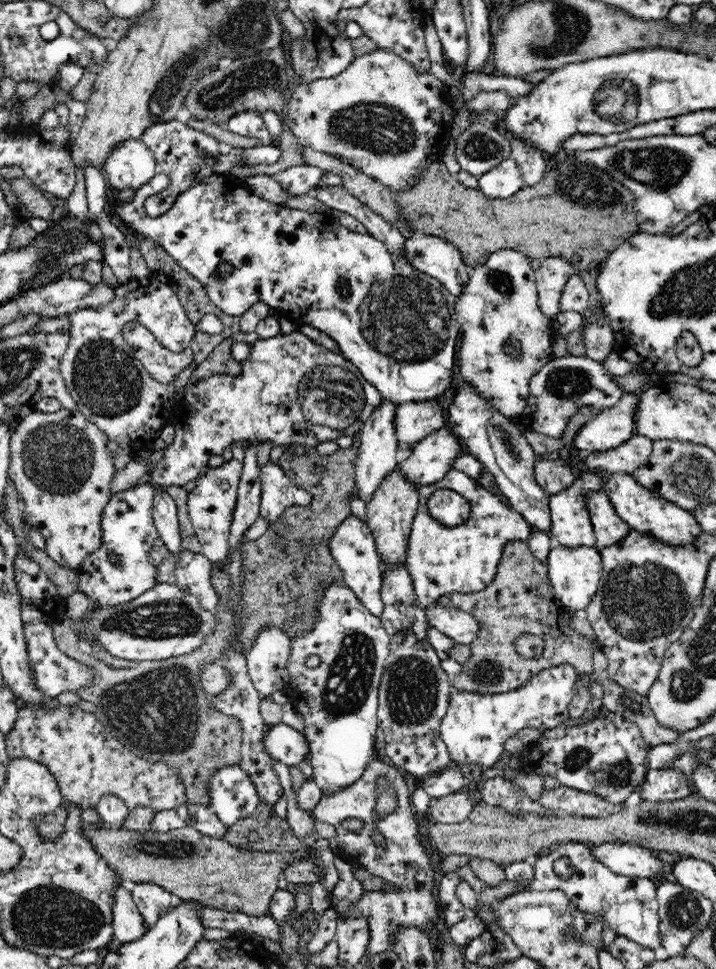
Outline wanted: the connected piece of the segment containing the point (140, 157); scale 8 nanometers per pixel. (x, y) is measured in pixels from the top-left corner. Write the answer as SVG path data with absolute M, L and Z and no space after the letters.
M128 139L111 150L102 171L114 188L136 190L154 178L156 165L153 152L141 139Z

